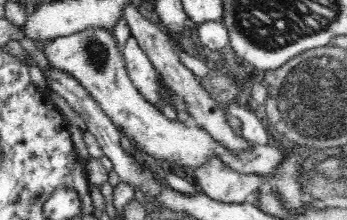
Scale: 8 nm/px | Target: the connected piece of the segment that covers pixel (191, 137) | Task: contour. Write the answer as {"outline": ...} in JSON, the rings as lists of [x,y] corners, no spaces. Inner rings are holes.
{"outline":[[[87,27],[79,32],[45,39],[40,46],[51,69],[61,71],[69,79],[76,81],[81,89],[97,103],[105,117],[114,124],[117,133],[131,141],[132,149],[139,149],[153,160],[163,160],[175,166],[203,168],[209,160],[218,160],[225,168],[237,174],[275,176],[279,166],[285,162],[288,151],[275,140],[267,144],[255,145],[251,150],[234,152],[221,142],[214,140],[204,128],[194,123],[183,124],[171,115],[163,114],[156,106],[149,104],[141,96],[130,78],[124,49],[118,45],[112,29],[107,27]]]}

